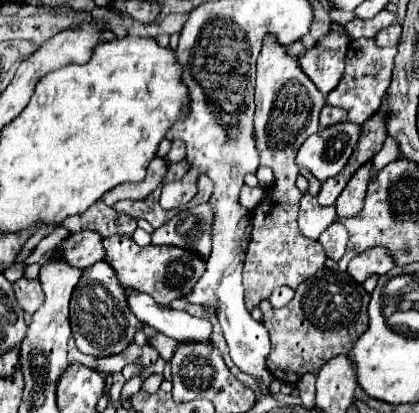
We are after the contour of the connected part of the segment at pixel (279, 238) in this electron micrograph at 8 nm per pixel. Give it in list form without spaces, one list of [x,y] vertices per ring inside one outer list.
[[[265,38],[265,46],[257,58],[257,84],[255,84],[255,118],[253,118],[253,136],[255,144],[261,156],[261,165],[269,166],[273,170],[274,183],[266,191],[263,200],[257,208],[251,212],[251,238],[245,250],[245,262],[243,262],[243,286],[245,286],[245,306],[251,312],[255,306],[259,306],[261,300],[267,300],[271,292],[279,286],[297,288],[305,278],[311,278],[323,264],[325,264],[325,250],[319,242],[309,242],[303,238],[297,230],[297,212],[299,212],[301,192],[295,188],[295,182],[299,170],[293,162],[297,150],[301,144],[319,130],[319,112],[325,104],[323,94],[313,86],[305,74],[301,74],[301,68],[297,66],[297,58],[289,58],[285,52],[285,46],[277,46],[275,38]]]

